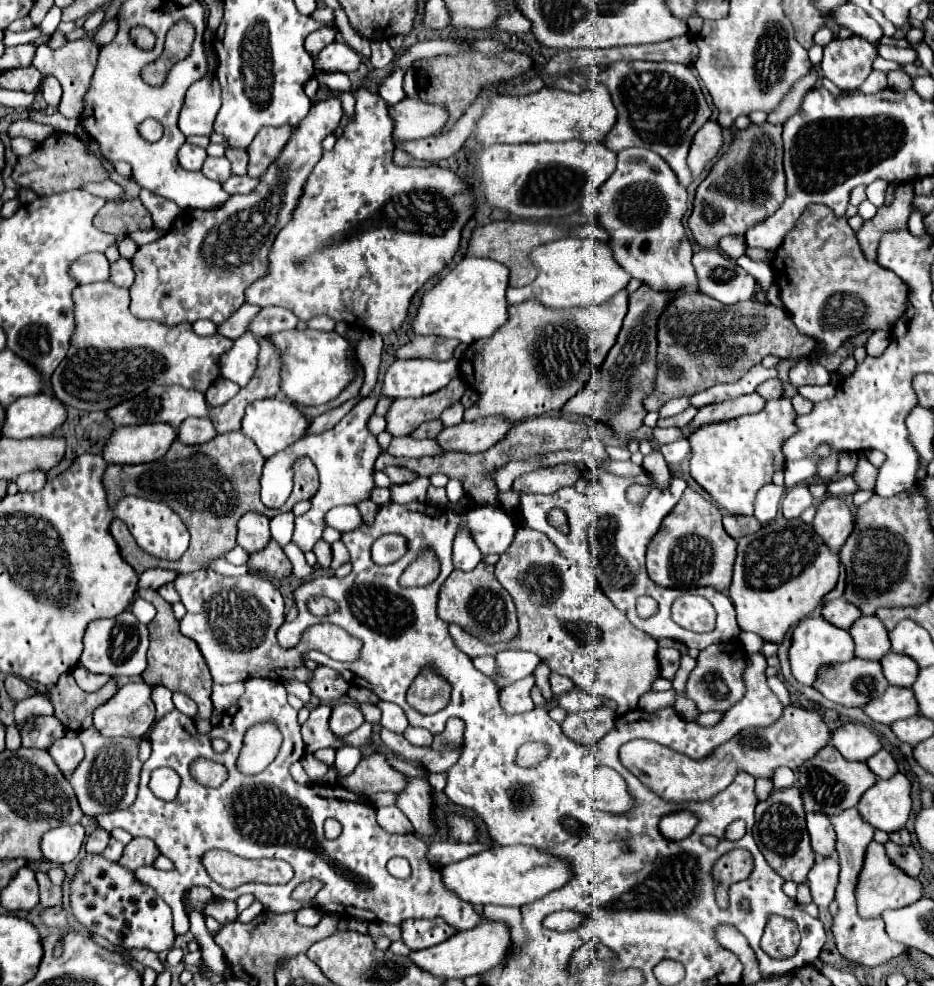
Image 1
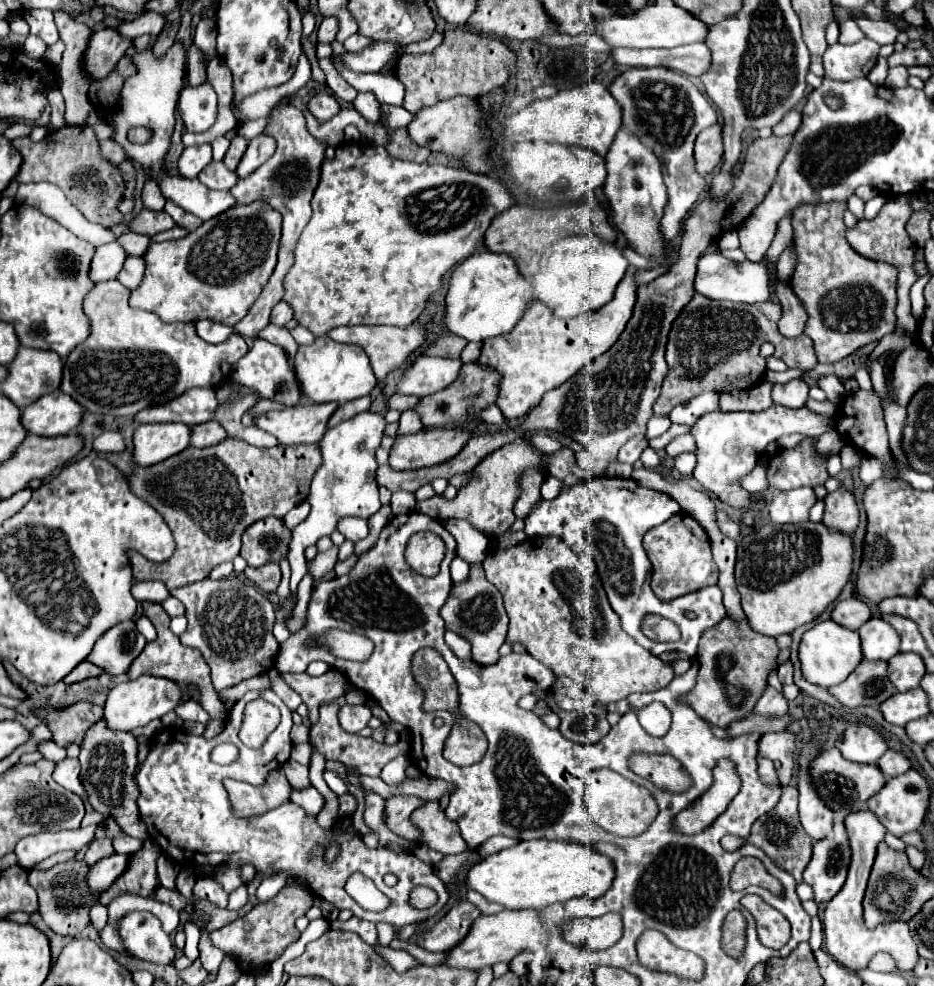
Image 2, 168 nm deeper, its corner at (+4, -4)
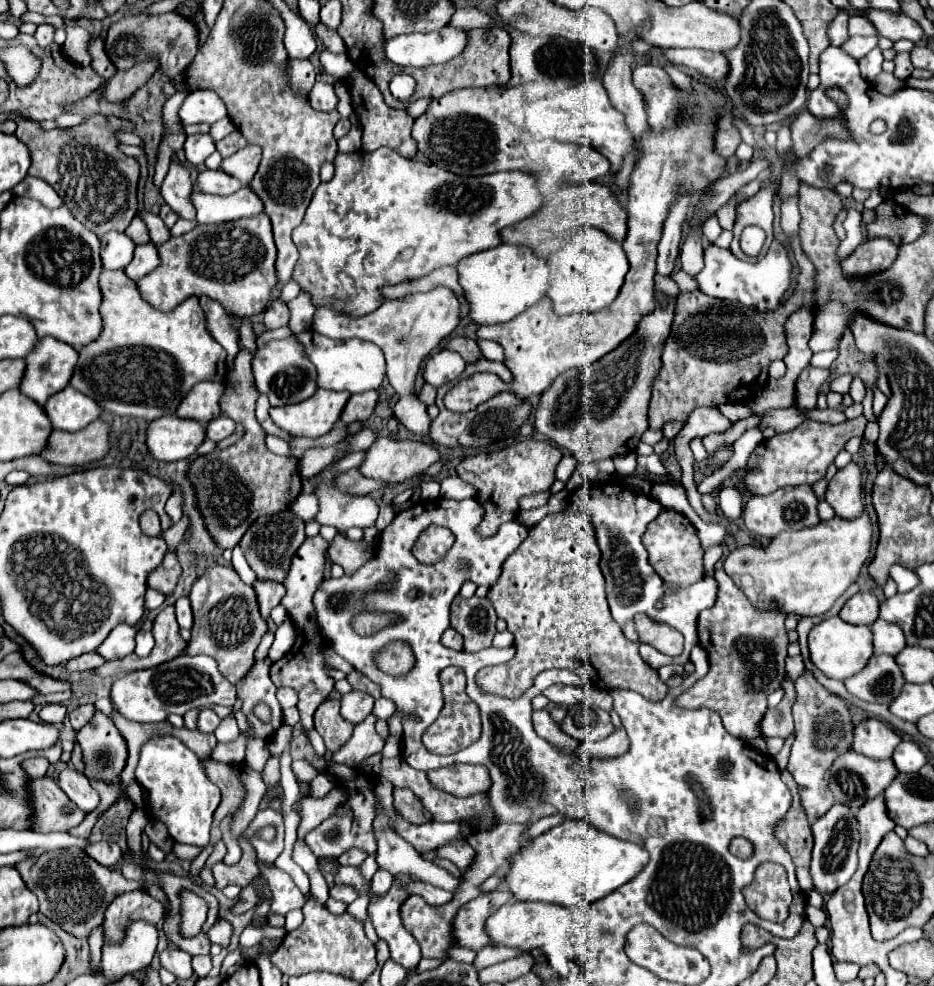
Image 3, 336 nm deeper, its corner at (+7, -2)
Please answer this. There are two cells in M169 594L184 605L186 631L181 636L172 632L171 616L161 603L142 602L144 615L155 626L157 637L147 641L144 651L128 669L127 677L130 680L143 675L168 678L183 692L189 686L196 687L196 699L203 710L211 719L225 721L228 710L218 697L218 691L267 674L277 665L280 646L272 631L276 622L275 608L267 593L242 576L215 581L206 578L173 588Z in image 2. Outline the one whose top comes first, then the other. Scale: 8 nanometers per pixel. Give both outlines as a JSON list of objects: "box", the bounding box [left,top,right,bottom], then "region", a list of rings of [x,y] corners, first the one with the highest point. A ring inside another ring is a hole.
[{"box":[169,576,280,690],"region":[[[242,576],[222,580],[206,578],[169,590],[182,602],[187,619],[186,631],[180,641],[200,650],[211,671],[213,688],[225,690],[248,678],[267,674],[277,665],[280,646],[273,634],[276,622],[275,608],[267,593]]]},{"box":[127,602,227,721],"region":[[[142,602],[144,615],[150,618],[152,625],[155,626],[157,637],[155,640],[147,641],[144,651],[140,653],[135,662],[128,669],[127,677],[130,680],[136,680],[139,676],[149,675],[162,678],[168,678],[180,687],[180,691],[186,692],[186,688],[193,686],[197,688],[197,701],[203,710],[208,713],[211,719],[217,721],[225,721],[227,717],[227,709],[225,703],[218,697],[218,691],[213,688],[211,681],[211,671],[208,664],[201,656],[200,650],[184,645],[180,641],[180,637],[171,630],[171,616],[166,613],[161,603]]]}]

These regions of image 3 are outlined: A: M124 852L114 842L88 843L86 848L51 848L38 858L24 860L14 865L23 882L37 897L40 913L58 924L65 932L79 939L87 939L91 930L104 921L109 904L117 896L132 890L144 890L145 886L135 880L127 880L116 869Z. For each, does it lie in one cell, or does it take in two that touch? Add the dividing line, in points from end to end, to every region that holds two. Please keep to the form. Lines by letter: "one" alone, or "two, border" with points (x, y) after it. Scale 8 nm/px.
A: two, border (84, 849), (102, 865), (114, 868)

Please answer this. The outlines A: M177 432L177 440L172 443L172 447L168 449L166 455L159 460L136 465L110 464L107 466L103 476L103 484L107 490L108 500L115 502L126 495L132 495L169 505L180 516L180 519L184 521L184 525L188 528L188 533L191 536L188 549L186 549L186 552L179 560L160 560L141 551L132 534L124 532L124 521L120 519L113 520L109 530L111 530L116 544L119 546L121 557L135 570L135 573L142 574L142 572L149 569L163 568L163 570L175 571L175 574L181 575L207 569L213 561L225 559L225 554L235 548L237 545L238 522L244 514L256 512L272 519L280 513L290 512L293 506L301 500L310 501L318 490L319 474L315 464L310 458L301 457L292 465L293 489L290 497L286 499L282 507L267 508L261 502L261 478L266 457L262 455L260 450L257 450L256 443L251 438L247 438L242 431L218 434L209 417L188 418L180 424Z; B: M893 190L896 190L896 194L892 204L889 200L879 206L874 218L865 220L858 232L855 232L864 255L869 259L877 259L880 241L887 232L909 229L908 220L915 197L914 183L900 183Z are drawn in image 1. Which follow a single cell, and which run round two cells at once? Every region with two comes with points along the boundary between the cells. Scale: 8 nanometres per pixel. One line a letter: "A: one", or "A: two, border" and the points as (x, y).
A: two, border (218, 434), (208, 441), (197, 444), (186, 444), (177, 440)
B: one

